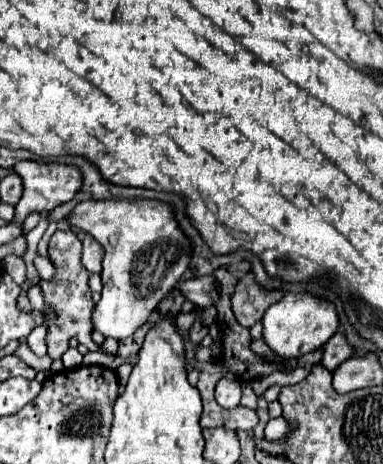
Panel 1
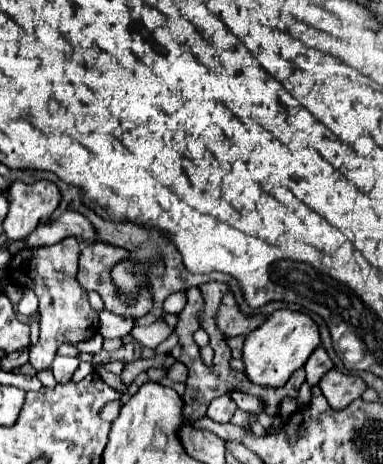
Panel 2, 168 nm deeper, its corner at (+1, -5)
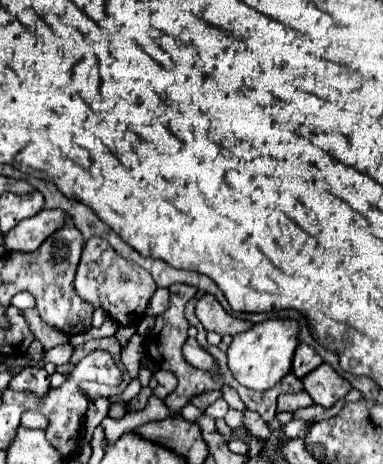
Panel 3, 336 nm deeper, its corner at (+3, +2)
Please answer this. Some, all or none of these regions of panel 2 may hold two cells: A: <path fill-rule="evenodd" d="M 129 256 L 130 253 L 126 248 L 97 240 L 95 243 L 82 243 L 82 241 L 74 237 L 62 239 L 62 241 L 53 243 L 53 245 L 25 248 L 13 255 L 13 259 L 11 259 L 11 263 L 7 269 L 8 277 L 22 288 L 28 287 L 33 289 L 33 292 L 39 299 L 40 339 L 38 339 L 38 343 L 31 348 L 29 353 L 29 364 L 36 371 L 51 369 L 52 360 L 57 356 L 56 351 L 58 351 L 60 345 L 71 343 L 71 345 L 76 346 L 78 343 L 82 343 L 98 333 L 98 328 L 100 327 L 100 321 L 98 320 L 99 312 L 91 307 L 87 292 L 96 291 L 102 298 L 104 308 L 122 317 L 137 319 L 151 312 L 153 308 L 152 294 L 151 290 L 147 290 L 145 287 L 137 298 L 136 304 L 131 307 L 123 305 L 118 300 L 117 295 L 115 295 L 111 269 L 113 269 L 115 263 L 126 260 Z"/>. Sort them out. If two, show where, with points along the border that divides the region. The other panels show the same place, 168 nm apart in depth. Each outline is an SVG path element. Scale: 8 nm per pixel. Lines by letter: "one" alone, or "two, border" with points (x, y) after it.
A: two, border (82, 243), (78, 257), (76, 277), (86, 292)

